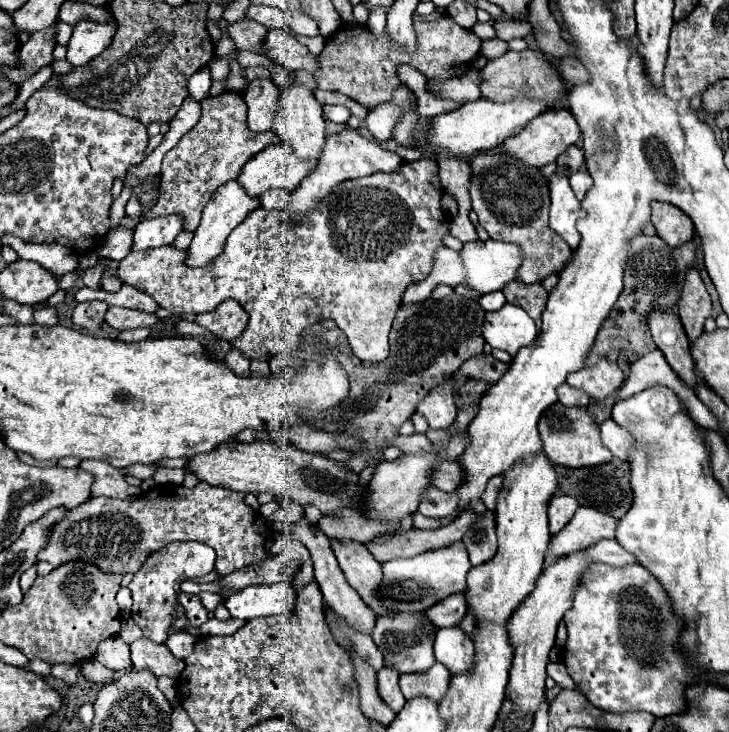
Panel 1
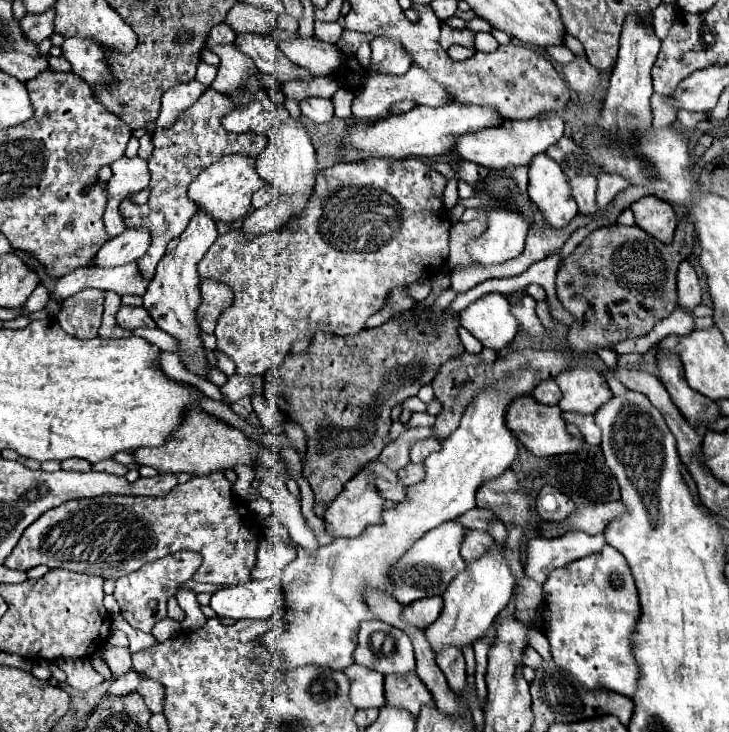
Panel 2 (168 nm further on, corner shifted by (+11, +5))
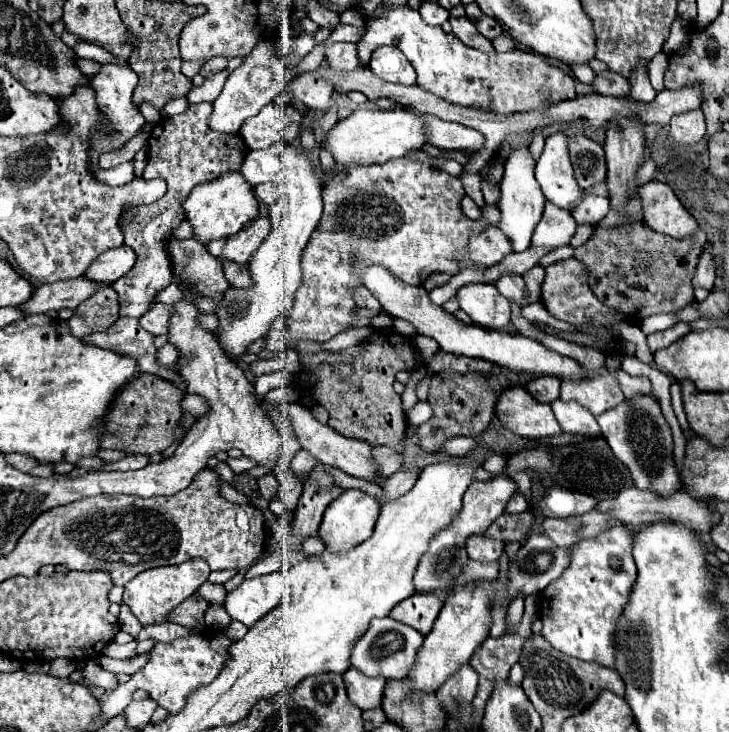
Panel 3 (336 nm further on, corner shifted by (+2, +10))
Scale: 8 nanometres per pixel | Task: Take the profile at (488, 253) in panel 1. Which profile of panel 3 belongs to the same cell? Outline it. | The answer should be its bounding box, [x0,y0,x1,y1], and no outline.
[499,148,545,252]

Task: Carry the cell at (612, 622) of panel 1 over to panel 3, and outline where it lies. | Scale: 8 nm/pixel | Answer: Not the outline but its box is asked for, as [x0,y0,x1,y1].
[539,524,637,666]

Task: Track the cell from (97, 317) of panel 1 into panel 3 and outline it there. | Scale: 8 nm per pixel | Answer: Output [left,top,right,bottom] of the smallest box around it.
[69,286,119,338]

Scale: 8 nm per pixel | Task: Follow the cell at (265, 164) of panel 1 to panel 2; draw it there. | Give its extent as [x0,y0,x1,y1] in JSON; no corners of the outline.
[188,155,268,221]

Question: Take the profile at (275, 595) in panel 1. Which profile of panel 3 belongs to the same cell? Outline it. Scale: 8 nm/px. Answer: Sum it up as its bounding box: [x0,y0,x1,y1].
[225,572,291,628]

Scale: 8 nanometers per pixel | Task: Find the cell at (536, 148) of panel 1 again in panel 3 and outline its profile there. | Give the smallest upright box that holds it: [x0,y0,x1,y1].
[421,114,485,150]

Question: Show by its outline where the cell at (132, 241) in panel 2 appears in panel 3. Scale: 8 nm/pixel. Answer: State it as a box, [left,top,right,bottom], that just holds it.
[83,246,137,284]

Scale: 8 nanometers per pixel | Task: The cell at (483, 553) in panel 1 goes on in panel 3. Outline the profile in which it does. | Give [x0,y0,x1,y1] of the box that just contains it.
[465,536,503,562]

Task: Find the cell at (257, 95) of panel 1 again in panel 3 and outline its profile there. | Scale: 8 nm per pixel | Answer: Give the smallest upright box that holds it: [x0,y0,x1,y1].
[239,102,289,149]

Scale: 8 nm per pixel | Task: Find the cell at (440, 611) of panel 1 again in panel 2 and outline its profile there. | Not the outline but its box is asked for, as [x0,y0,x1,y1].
[404,597,442,629]

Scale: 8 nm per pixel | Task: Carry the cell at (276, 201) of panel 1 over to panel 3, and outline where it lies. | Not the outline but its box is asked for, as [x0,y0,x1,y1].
[255,184,277,206]

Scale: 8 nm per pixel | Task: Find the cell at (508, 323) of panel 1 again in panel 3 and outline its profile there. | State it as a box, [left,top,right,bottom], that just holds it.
[457,284,511,330]

